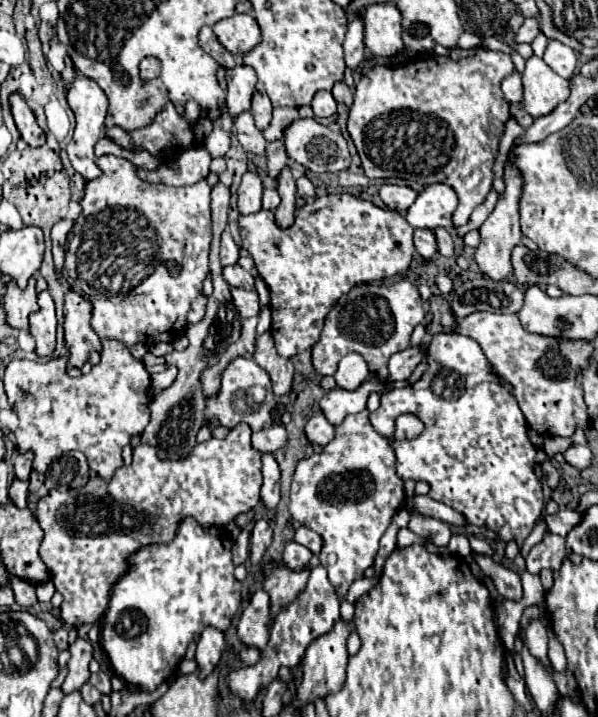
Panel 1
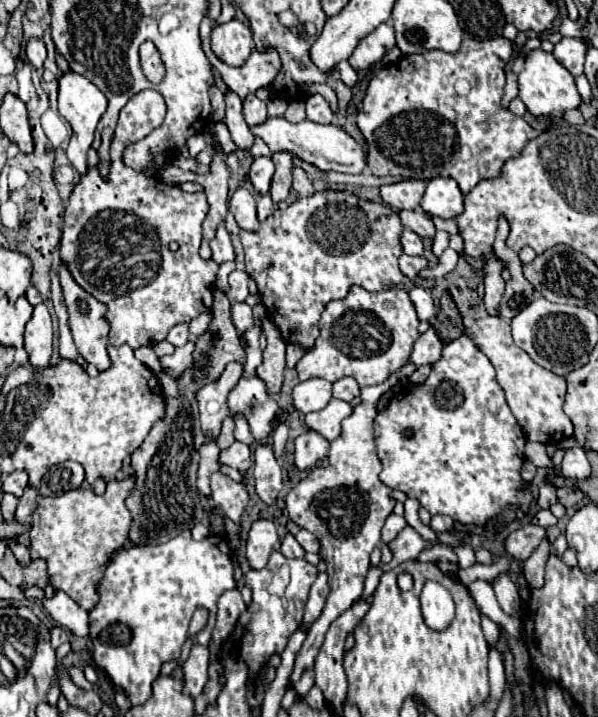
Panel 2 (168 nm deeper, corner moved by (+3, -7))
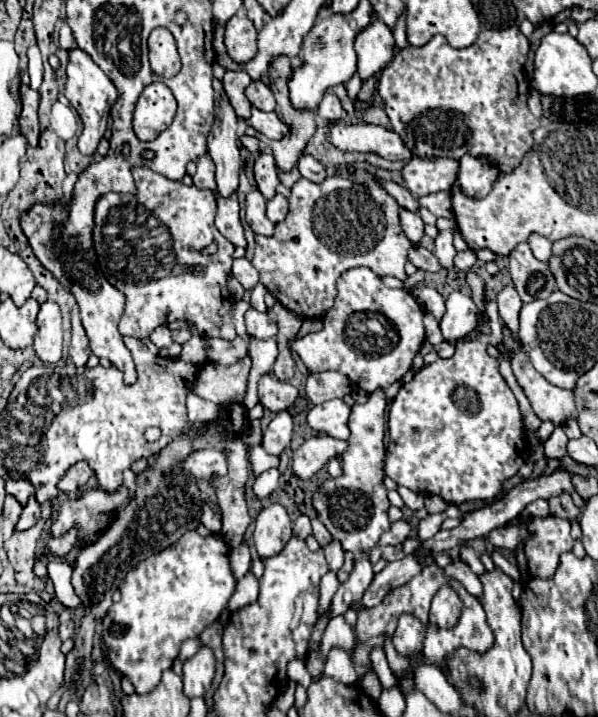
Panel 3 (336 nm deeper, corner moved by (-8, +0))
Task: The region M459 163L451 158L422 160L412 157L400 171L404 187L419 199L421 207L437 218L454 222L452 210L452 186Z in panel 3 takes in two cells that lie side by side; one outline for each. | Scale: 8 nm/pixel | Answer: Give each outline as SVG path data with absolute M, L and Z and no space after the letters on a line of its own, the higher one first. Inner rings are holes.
M412 157L400 171L404 187L417 199L440 190L452 189L459 163L451 158L422 160Z
M452 189L427 194L419 199L419 204L437 218L445 218L450 222L455 220L452 210Z

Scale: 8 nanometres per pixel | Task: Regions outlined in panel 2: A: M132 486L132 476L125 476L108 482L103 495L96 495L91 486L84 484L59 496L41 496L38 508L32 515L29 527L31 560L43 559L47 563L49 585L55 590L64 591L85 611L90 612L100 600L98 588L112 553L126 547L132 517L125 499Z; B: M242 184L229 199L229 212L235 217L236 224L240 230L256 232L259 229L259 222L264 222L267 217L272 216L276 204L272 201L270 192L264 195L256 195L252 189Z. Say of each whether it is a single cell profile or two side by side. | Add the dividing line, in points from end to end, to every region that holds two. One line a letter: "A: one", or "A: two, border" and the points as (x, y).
A: one
B: two, border (256, 195), (256, 217), (258, 222)

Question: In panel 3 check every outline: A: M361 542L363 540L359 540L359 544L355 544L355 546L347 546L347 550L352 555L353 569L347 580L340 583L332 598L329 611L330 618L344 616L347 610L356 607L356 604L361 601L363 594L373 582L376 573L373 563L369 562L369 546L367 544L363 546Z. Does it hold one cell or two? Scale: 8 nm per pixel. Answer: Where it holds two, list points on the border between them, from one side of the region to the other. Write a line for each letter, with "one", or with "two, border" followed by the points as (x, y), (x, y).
A: one

